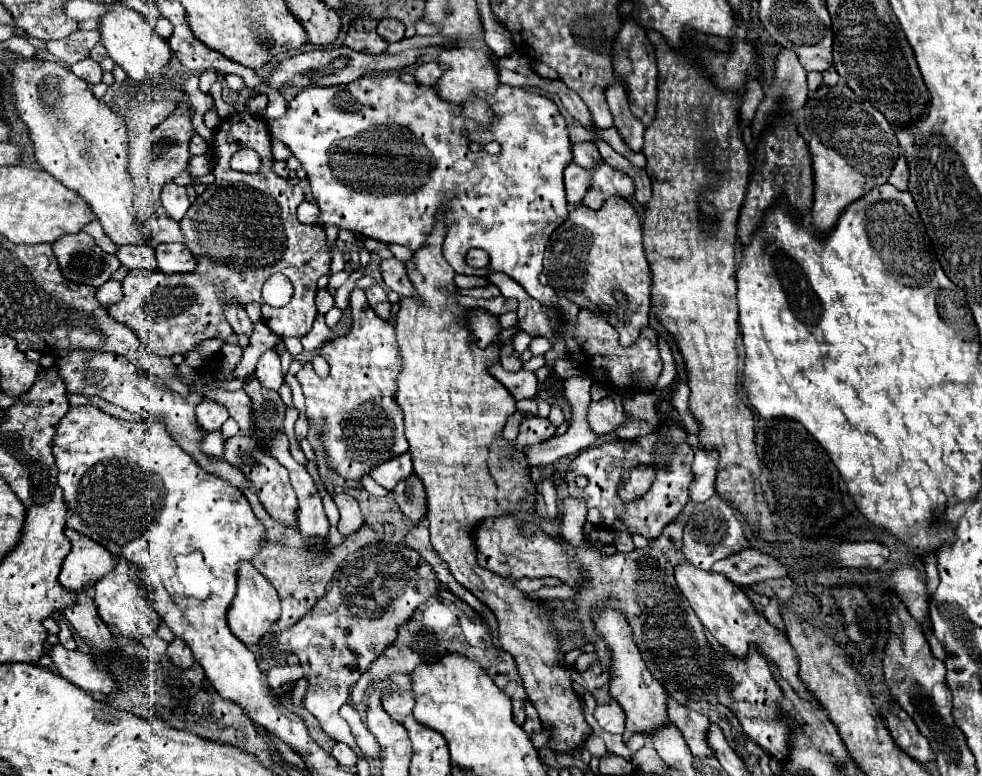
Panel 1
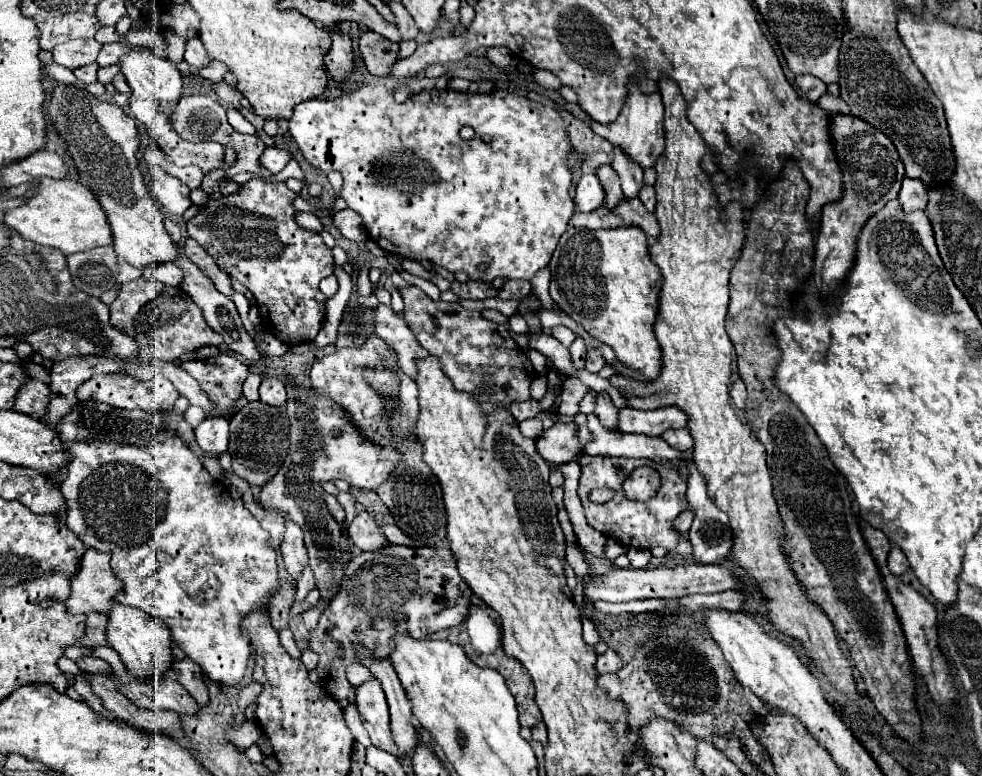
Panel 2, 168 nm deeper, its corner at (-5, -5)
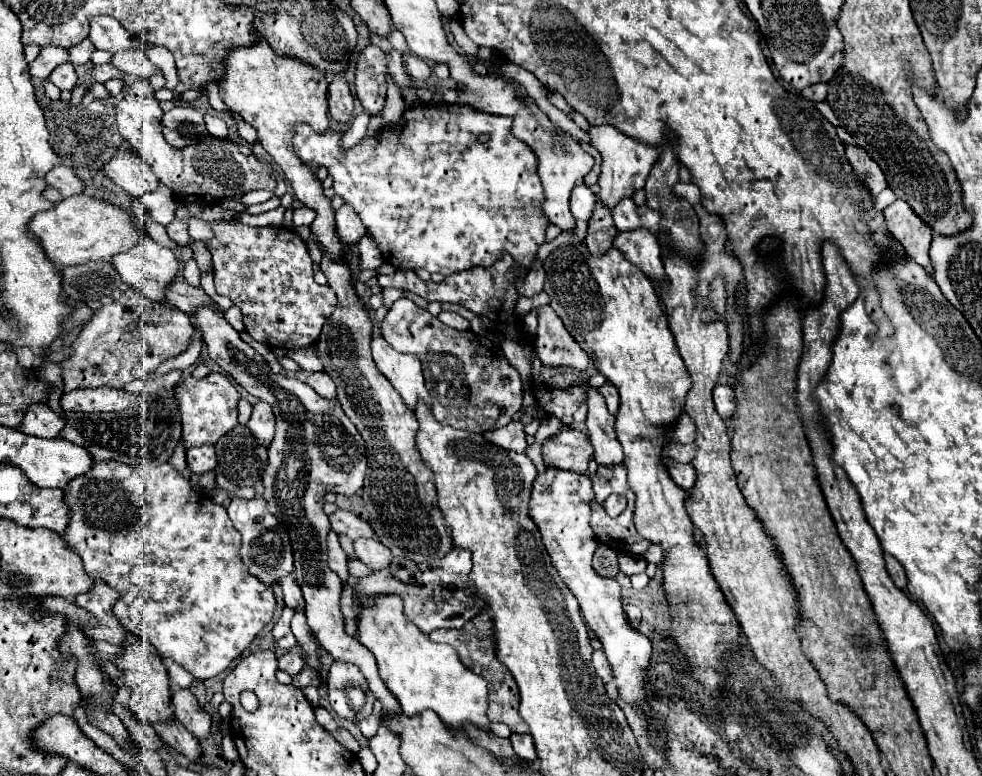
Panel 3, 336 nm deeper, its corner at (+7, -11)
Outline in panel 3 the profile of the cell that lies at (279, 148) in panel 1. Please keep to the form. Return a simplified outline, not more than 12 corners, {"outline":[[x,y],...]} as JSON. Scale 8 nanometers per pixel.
{"outline":[[149,80],[117,128],[161,184],[189,204],[275,190],[275,168],[229,138],[173,148]]}

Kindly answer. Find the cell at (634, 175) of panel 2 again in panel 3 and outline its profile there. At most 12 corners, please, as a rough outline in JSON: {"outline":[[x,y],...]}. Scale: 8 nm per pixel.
{"outline":[[623,198],[613,220],[617,230],[639,230],[637,206]]}

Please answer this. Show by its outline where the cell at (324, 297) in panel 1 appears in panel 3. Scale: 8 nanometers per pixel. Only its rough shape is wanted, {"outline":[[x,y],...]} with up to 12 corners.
{"outline":[[313,346],[289,350],[305,372],[319,372],[323,368]]}

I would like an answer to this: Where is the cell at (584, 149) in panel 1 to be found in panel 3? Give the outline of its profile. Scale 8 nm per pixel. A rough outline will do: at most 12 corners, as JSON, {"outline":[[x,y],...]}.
{"outline":[[597,204],[585,244],[593,256],[613,246],[611,210]]}

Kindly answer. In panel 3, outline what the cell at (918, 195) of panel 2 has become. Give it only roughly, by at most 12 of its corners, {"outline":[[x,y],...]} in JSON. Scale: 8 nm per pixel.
{"outline":[[903,200],[883,210],[889,232],[929,276],[931,228]]}

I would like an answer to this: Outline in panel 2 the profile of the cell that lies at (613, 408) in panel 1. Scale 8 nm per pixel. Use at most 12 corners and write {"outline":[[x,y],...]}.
{"outline":[[677,406],[619,410],[619,432],[659,436],[685,428]]}

